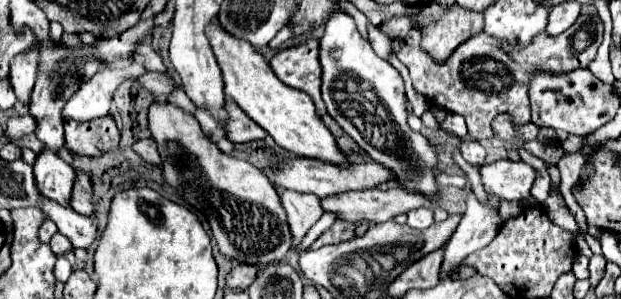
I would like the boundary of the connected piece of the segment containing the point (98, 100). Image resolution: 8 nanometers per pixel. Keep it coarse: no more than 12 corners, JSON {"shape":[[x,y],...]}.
{"shape":[[140,61],[102,67],[64,105],[62,119],[108,115],[116,87],[140,77]]}

